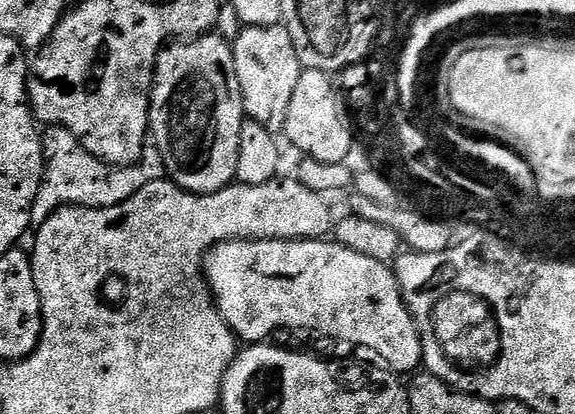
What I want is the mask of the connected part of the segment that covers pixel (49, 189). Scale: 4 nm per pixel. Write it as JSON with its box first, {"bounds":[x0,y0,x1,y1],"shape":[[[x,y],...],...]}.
{"bounds":[30,125,166,228],"shape":[[[47,125],[42,134],[42,183],[30,209],[30,225],[34,228],[44,225],[48,216],[62,206],[89,206],[91,210],[112,208],[140,192],[144,184],[160,182],[166,177],[166,165],[156,148],[143,150],[142,158],[132,166],[109,166],[88,153],[70,130]]]}

